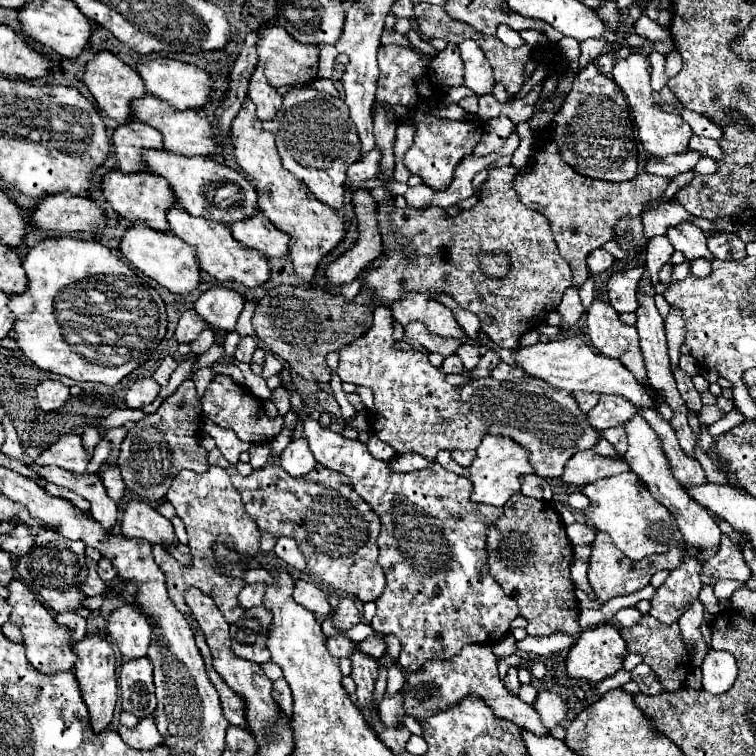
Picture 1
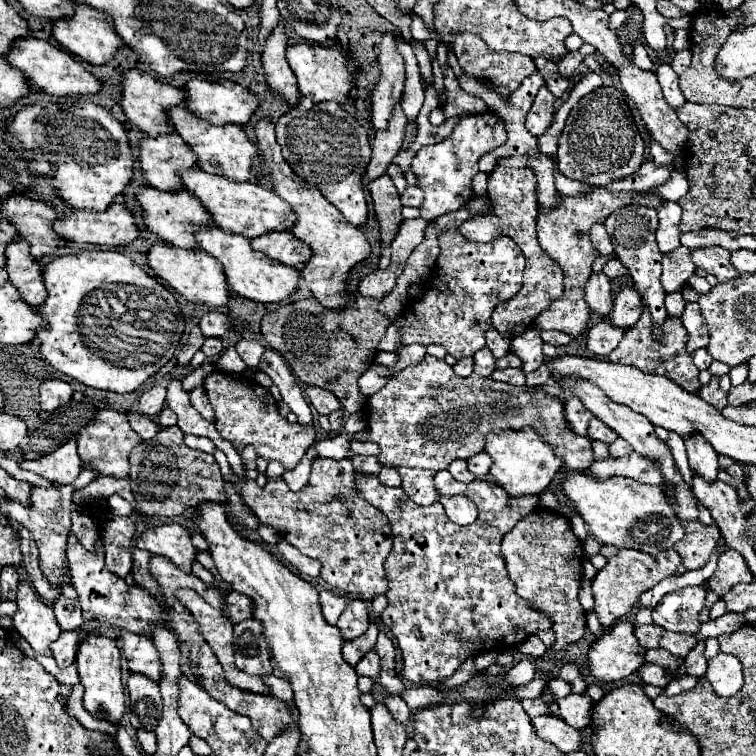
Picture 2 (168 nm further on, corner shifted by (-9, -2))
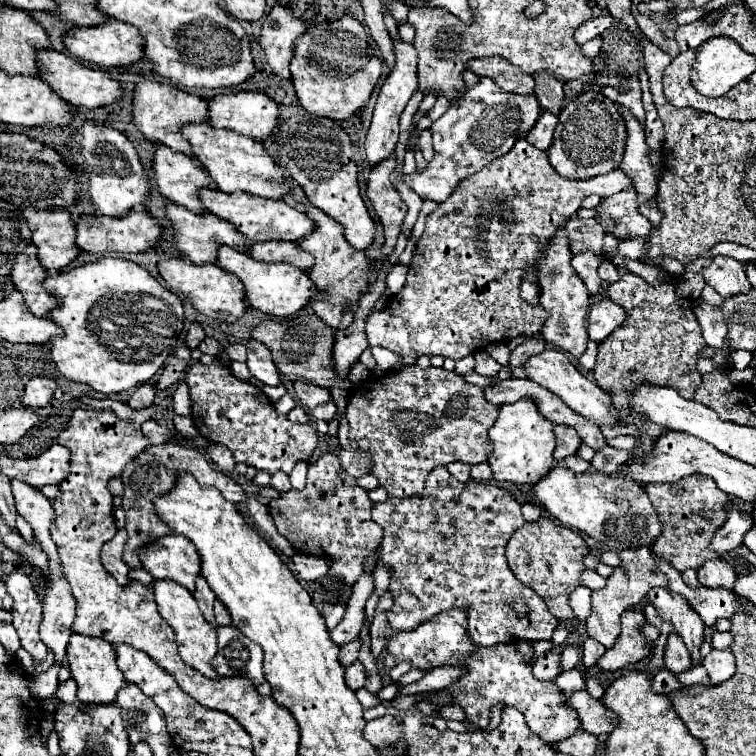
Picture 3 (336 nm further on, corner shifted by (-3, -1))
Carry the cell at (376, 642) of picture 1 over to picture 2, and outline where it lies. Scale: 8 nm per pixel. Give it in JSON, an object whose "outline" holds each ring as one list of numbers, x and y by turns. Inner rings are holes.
{"outline":[[370,650,358,664,356,664,356,674,358,676,368,676,368,678,378,678,380,674,380,656,376,656,374,650]]}

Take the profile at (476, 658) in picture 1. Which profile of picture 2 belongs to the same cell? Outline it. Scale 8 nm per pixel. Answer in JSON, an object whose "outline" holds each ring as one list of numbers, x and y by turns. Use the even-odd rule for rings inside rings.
{"outline":[[538,716,532,718,532,726,536,728,538,736,546,742,552,742,562,752,576,752,582,748,582,736,576,728,568,726,558,716]]}

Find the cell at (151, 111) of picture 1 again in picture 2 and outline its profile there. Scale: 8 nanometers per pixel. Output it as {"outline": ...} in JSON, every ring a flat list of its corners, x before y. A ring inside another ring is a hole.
{"outline":[[172,108,170,118,176,126,176,132,184,138,186,144,190,144,192,152,198,154,198,166,206,170,208,174,224,176,228,180,236,182,258,182,262,176,262,158,258,152,258,146,246,136,246,132,240,126,212,126,200,118,196,118,188,108]]}

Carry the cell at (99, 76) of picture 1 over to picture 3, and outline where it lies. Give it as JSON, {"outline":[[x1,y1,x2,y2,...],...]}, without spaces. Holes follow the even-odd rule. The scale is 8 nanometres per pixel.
{"outline":[[144,77,134,89,132,115,134,115,134,125,142,131,146,139,150,139,152,143,164,143,174,151,184,151,186,155,192,155,190,143,180,135,180,127,186,123,208,121,208,105,204,99,196,95,190,95,182,89,176,89,176,87]]}

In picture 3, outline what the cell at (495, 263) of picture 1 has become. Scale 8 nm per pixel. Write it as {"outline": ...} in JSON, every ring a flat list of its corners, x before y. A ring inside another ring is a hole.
{"outline":[[520,137,506,155,490,161,490,165,474,173,474,177,460,181,454,193,426,217,426,229,422,239,416,243,416,255,410,261,404,289,390,299,386,309,370,313,366,321,370,345,386,347,402,357,442,355,462,359,478,349,486,349,494,341,510,341,518,335,534,335,546,321,548,313,540,305,528,305,522,301,518,285,524,267,534,265,534,257,546,249,546,241,554,237,554,231,580,209,580,201,584,197,598,195,604,199,630,189,632,185,634,179,622,169,586,181,564,179,554,173,546,151,536,149,524,137],[502,205,510,205,510,209,518,213,518,221,510,229,506,229,500,221,502,213,498,213,498,209,502,209]]}

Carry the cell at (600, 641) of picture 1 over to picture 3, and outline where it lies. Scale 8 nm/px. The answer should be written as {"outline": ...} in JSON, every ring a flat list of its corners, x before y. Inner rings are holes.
{"outline":[[626,611,622,615,622,633,616,639,614,647,610,647,600,659,598,667,602,671,618,671,632,663,642,661,650,655,652,643,640,633,640,625,644,623,642,611]]}

